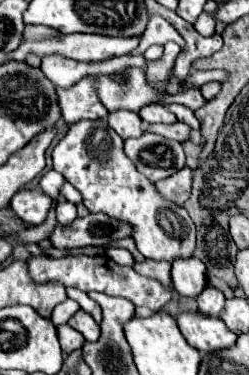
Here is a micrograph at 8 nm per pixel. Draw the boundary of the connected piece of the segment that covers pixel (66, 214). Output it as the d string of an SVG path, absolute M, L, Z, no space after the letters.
M61 201L61 203L57 205L57 221L59 221L61 225L71 225L71 223L75 221L75 217L77 217L77 209L75 209L73 203Z

